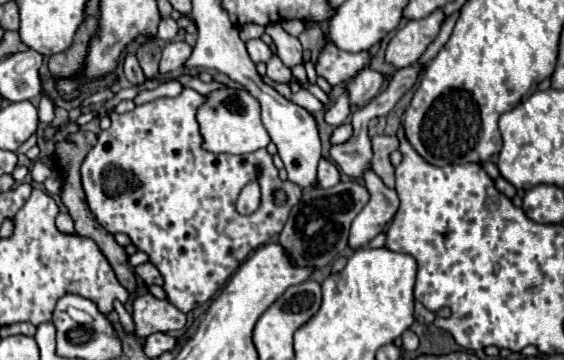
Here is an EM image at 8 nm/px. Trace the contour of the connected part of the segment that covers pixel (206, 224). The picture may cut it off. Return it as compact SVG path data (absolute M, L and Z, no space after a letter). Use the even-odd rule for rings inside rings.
M185 88L177 98L157 98L125 114L111 112L111 128L99 134L99 142L89 150L79 170L87 204L97 222L111 234L125 232L141 252L149 254L149 260L159 268L165 280L163 288L169 302L181 312L189 312L213 298L253 250L273 240L283 230L289 210L301 198L301 188L297 184L279 180L277 168L265 148L245 156L205 152L195 120L195 112L203 102L205 96ZM251 180L257 180L261 186L261 206L257 212L241 216L235 210L235 200L241 188ZM277 190L285 192L285 204L275 204L273 194Z

